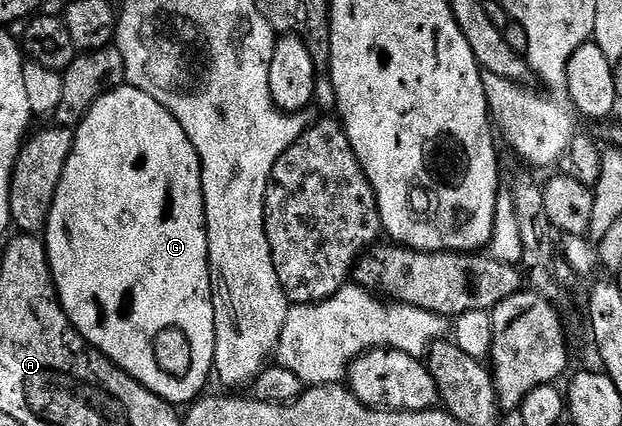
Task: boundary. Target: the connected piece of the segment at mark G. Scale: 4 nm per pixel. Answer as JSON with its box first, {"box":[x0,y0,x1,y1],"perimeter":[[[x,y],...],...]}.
{"box":[43,83,215,407],"perimeter":[[[128,83],[105,93],[93,104],[91,111],[87,111],[73,134],[73,150],[63,167],[59,191],[55,191],[55,199],[51,203],[51,215],[43,230],[43,240],[53,272],[53,285],[57,289],[57,300],[61,302],[67,319],[92,348],[114,361],[127,375],[147,387],[147,391],[159,395],[174,407],[188,406],[206,392],[205,384],[208,383],[209,377],[211,381],[211,374],[214,372],[215,307],[213,284],[209,274],[209,240],[205,230],[201,160],[195,147],[191,147],[191,139],[187,139],[187,131],[179,127],[175,115],[171,115],[167,107]]]}

